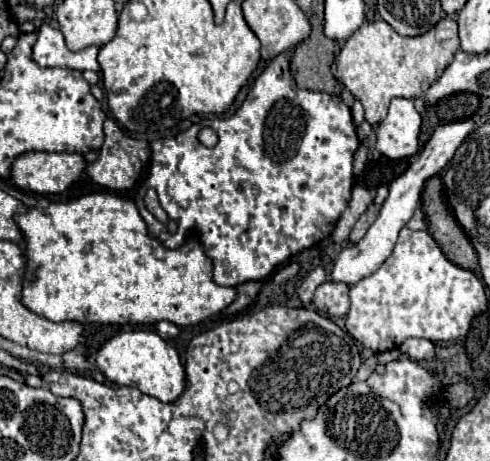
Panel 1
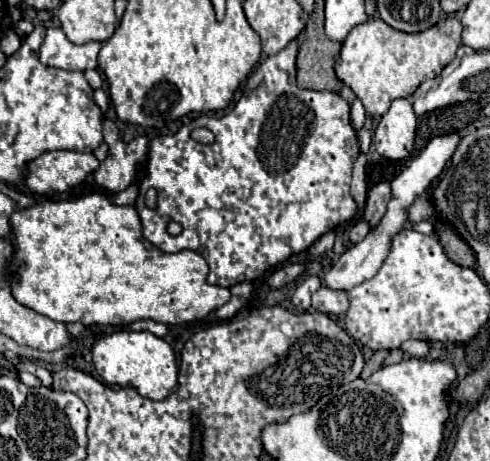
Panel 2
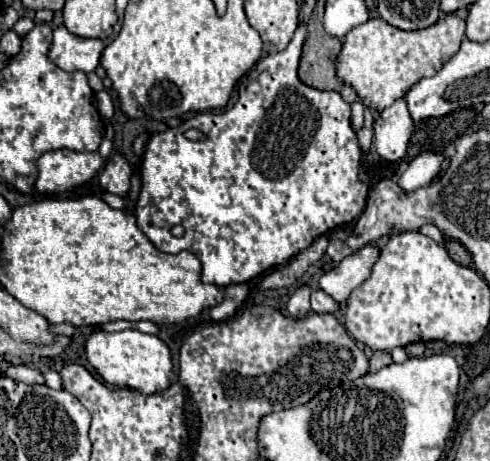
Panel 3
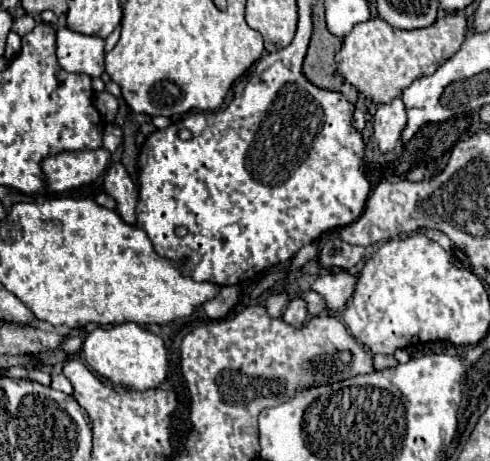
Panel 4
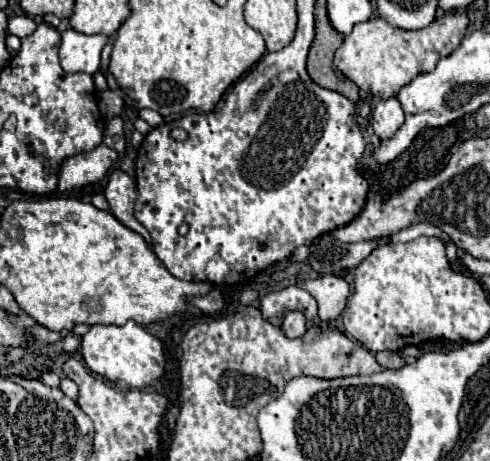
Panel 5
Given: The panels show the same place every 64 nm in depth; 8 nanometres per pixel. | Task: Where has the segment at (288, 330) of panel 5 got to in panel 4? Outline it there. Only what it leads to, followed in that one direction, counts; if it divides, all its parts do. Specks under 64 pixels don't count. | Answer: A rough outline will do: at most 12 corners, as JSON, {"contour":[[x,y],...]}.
{"contour":[[292,300],[282,320],[302,328],[306,320],[306,302]]}

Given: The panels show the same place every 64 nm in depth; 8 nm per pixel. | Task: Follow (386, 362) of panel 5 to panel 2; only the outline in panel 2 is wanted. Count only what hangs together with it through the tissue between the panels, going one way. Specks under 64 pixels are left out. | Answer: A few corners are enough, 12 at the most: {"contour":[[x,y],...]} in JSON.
{"contour":[[376,350],[360,378],[368,378],[384,364],[388,350]]}

